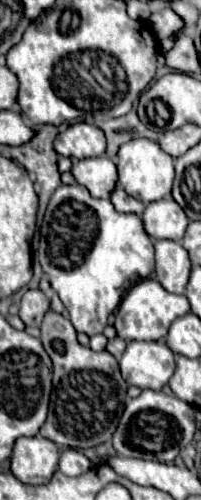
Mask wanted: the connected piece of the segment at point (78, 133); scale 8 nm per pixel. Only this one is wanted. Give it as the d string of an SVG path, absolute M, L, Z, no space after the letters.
M75 123L57 135L53 147L63 157L73 159L97 157L105 153L105 135L95 125Z

